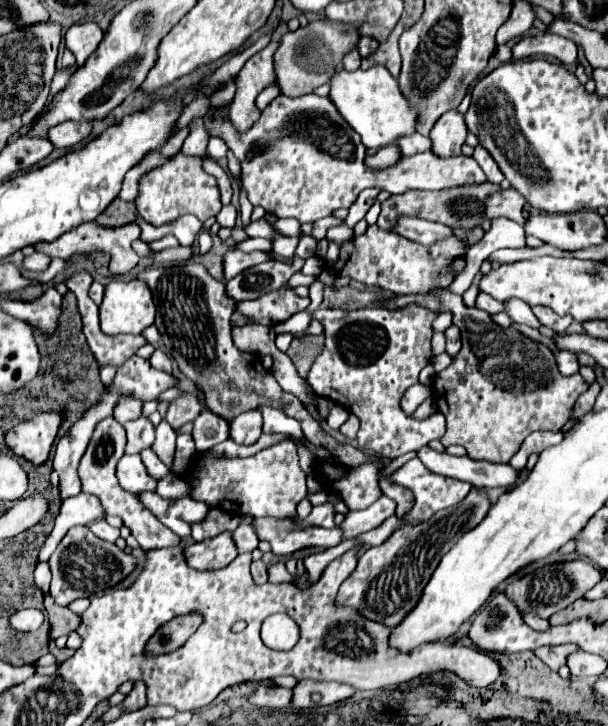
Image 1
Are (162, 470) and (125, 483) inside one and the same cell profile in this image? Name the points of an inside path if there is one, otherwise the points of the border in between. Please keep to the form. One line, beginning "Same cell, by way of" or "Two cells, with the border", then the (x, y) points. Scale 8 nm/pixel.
Two cells, with the border (139, 454), (141, 460), (144, 462), (145, 468), (147, 469), (148, 475), (157, 480)

